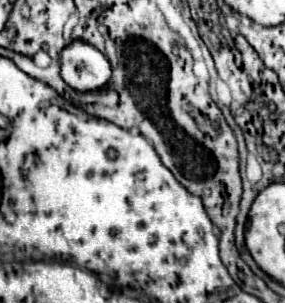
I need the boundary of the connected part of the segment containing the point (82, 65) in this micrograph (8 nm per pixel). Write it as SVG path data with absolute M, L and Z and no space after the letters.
M72 41L60 53L60 74L70 87L80 92L104 87L112 76L107 57L96 47L82 41Z

